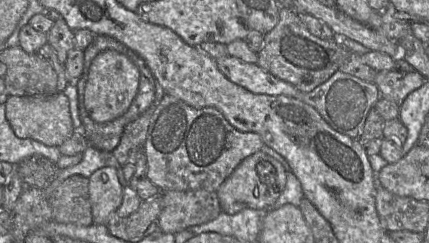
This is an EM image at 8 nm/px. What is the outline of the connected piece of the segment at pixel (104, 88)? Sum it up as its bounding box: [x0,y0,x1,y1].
[84,50,139,123]

